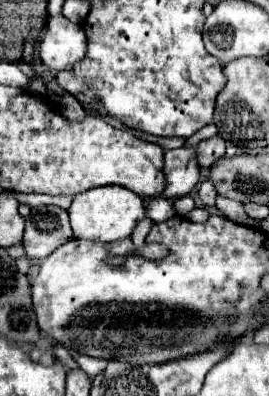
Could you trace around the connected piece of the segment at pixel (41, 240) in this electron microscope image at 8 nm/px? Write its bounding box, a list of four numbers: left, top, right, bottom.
[24,205,74,259]

